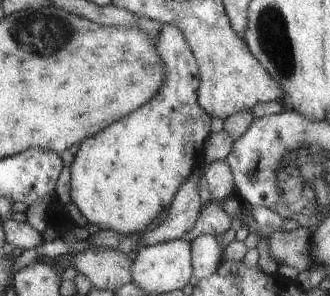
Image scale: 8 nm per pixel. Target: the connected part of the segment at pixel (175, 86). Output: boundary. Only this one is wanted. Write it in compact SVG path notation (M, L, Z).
M164 23L162 24L162 33L158 37L156 42L156 51L160 53L160 59L162 59L162 69L164 69L164 79L162 79L162 85L160 85L160 91L156 91L156 95L148 101L130 112L128 115L122 117L122 119L116 119L114 123L110 123L102 129L102 131L97 131L94 135L84 138L80 142L79 149L73 157L73 162L71 164L71 200L75 207L80 210L82 216L86 218L88 224L94 225L99 230L109 230L115 233L124 235L138 235L146 230L148 225L152 223L154 218L159 215L160 211L164 207L172 204L172 199L176 195L176 191L180 189L181 183L184 183L184 179L192 173L192 169L196 165L201 163L202 153L204 147L204 141L211 133L210 131L210 121L211 115L204 111L203 107L199 106L198 103L198 88L200 87L200 73L198 71L198 63L196 63L196 57L194 57L184 33L174 25L174 23Z

